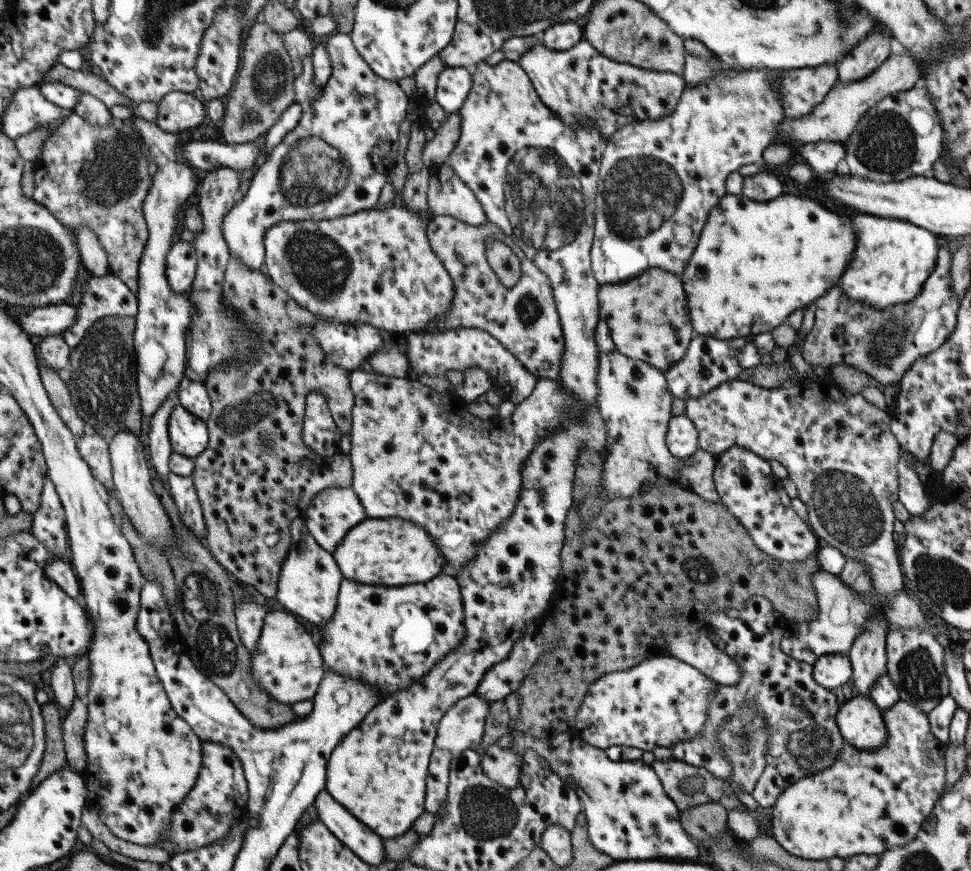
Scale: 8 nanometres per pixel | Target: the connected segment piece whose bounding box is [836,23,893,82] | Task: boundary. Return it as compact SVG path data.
M877 24L863 40L836 63L838 82L857 82L875 70L888 56L891 32L887 25Z

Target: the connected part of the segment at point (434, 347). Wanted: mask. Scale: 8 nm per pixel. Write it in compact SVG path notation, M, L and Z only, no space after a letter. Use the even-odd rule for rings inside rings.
M454 328L443 329L443 331L414 331L408 332L405 335L405 348L403 354L408 363L408 377L417 380L419 374L431 374L431 376L445 377L449 370L455 370L463 373L466 369L477 368L490 379L491 385L495 389L499 389L503 393L503 401L509 400L514 405L525 400L529 394L532 394L536 384L536 379L533 374L529 373L520 363L519 360L509 350L505 349L499 341L495 340L488 332L478 328Z

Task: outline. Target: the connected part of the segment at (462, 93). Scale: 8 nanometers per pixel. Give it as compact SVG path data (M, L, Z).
M453 67L441 70L436 78L435 102L444 112L456 112L472 85L468 68Z

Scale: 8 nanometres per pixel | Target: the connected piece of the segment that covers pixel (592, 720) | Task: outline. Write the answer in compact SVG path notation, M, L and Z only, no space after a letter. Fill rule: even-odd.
M664 654L651 657L627 670L603 674L589 684L581 700L581 706L577 708L573 733L583 742L603 751L613 746L639 748L642 752L652 751L655 746L669 748L679 740L691 740L703 730L709 700L717 694L715 684L714 680L703 675L697 668L677 661L673 657Z

